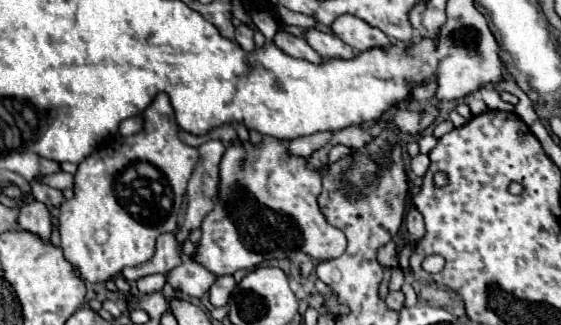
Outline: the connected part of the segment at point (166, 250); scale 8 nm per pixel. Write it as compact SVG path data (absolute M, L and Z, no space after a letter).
M164 233L156 241L156 253L154 253L152 261L148 261L136 269L124 269L122 275L128 281L136 281L136 279L140 279L144 275L152 275L152 273L164 273L166 275L168 271L172 271L180 263L182 263L182 259L180 259L176 233Z

